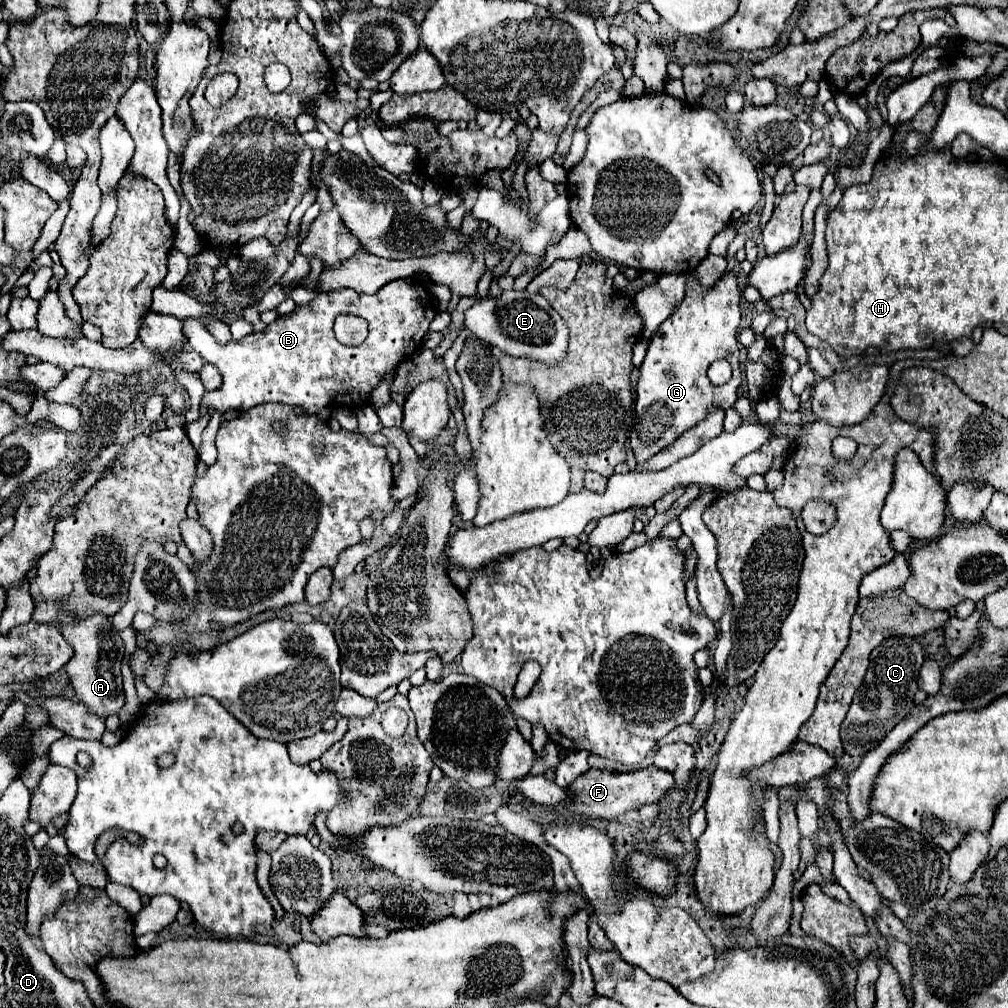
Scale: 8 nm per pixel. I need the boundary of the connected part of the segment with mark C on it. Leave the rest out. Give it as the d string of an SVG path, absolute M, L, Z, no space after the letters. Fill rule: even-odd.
M891 636L871 652L863 684L855 692L847 718L841 724L841 742L849 756L863 756L869 748L875 748L881 738L885 738L887 732L911 712L923 660L919 640L911 636Z

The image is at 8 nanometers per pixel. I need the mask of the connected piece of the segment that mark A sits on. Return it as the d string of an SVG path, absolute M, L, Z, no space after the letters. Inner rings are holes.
M91 614L77 622L61 624L59 628L65 640L75 650L75 656L69 660L65 670L69 674L71 686L77 692L77 698L85 702L89 710L93 710L103 718L109 714L117 714L119 708L125 704L123 682L121 682L121 660L125 656L125 644L119 630L111 626L111 618L103 614Z

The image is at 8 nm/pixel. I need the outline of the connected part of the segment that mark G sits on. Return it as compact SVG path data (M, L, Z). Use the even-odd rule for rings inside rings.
M727 270L723 274L723 278L719 278L719 282L715 282L715 286L711 286L711 290L703 290L703 284L699 282L699 278L695 278L695 272L687 274L687 294L683 298L683 304L679 304L675 308L675 314L671 318L667 318L659 326L659 330L653 334L649 348L647 348L647 356L639 368L641 378L637 384L637 402L635 402L637 422L635 422L635 428L629 438L637 464L647 462L651 456L655 456L663 448L671 446L683 432L687 432L689 428L699 424L705 418L709 406L719 404L721 408L727 410L729 406L735 404L737 386L741 384L739 346L737 346L737 330L739 330L739 322L741 322L739 300L741 300L741 290L737 286L737 272ZM719 358L725 358L731 364L733 376L727 384L713 386L707 378L707 370L709 370L711 362L719 360Z

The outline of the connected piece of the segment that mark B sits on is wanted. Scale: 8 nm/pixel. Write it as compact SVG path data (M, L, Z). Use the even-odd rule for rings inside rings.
M415 276L415 278L399 278L395 282L389 282L373 296L357 294L355 290L333 290L333 292L321 292L317 298L305 306L297 306L295 312L287 316L279 316L273 324L269 324L263 332L253 332L241 340L231 340L229 344L221 346L215 342L215 338L207 332L207 328L197 318L183 320L185 336L189 338L189 346L209 364L213 364L223 378L223 384L219 390L209 390L203 396L201 408L207 410L239 410L247 412L257 404L263 402L283 402L289 406L303 406L309 414L319 414L323 408L333 406L349 406L359 408L369 402L369 394L379 386L383 378L393 378L395 368L399 362L403 362L411 352L417 352L423 344L425 334L429 332L431 320L437 316L435 312L435 300L427 286ZM337 314L355 314L369 322L369 336L363 344L351 348L341 342L337 342L333 334L333 322Z

